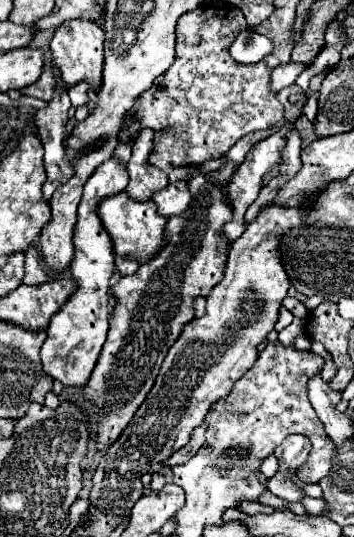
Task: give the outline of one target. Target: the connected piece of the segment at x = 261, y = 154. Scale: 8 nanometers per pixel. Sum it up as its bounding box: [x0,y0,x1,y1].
[222,122,294,244]

